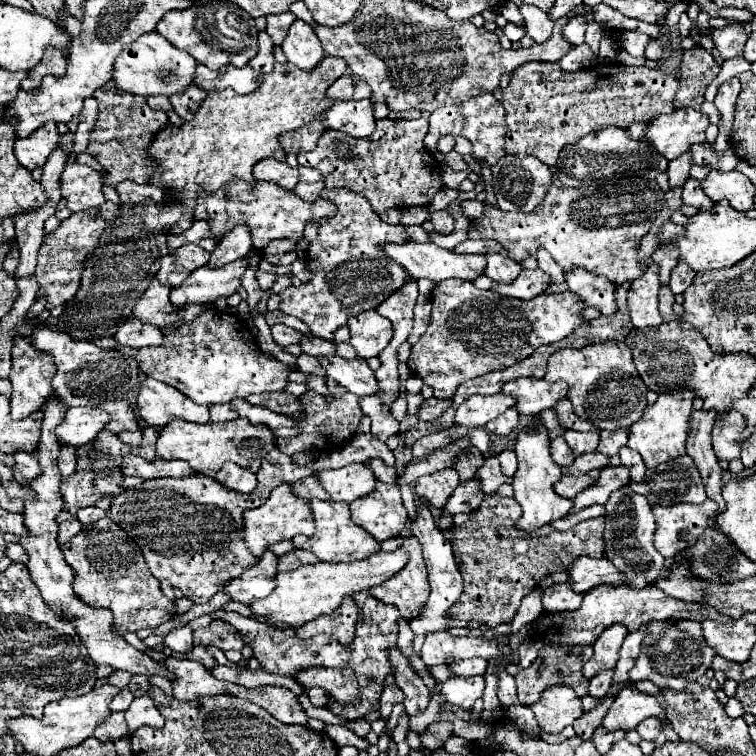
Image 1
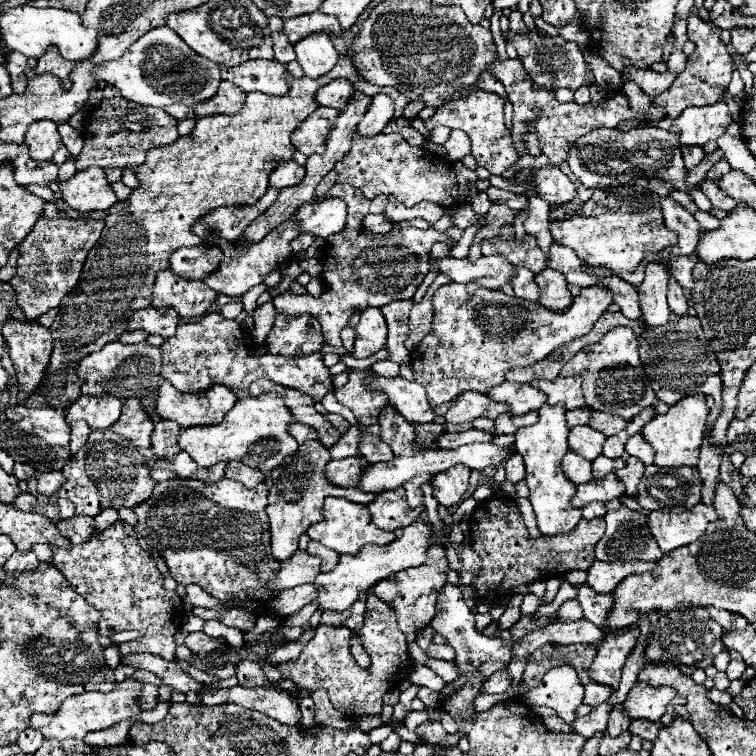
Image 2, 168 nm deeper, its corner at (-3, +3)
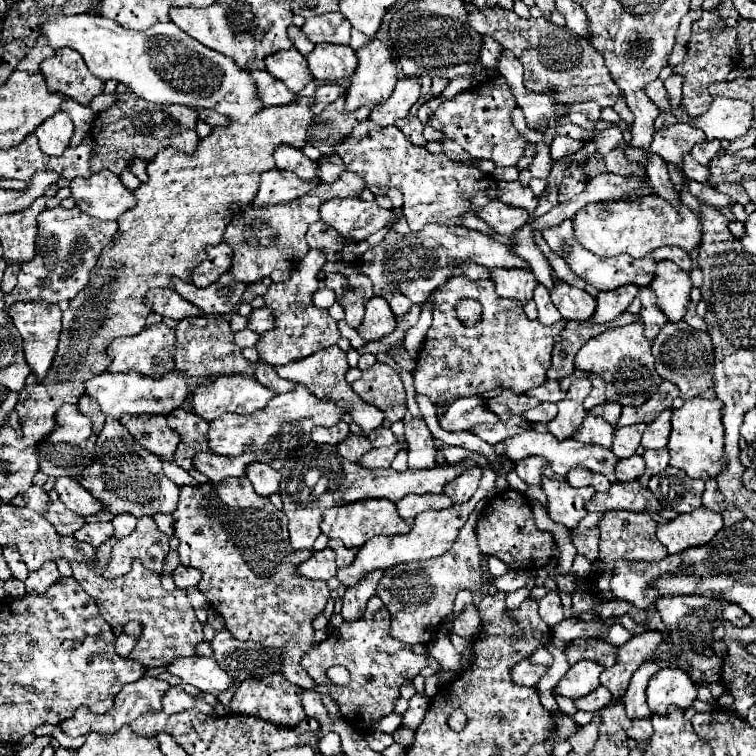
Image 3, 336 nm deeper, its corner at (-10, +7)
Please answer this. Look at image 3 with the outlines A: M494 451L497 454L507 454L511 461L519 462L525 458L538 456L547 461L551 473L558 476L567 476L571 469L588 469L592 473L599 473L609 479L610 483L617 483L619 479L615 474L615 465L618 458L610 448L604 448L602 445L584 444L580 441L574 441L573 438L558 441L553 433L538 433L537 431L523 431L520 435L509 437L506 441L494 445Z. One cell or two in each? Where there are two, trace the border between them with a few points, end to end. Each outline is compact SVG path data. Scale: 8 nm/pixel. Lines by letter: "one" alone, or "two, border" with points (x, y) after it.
A: one

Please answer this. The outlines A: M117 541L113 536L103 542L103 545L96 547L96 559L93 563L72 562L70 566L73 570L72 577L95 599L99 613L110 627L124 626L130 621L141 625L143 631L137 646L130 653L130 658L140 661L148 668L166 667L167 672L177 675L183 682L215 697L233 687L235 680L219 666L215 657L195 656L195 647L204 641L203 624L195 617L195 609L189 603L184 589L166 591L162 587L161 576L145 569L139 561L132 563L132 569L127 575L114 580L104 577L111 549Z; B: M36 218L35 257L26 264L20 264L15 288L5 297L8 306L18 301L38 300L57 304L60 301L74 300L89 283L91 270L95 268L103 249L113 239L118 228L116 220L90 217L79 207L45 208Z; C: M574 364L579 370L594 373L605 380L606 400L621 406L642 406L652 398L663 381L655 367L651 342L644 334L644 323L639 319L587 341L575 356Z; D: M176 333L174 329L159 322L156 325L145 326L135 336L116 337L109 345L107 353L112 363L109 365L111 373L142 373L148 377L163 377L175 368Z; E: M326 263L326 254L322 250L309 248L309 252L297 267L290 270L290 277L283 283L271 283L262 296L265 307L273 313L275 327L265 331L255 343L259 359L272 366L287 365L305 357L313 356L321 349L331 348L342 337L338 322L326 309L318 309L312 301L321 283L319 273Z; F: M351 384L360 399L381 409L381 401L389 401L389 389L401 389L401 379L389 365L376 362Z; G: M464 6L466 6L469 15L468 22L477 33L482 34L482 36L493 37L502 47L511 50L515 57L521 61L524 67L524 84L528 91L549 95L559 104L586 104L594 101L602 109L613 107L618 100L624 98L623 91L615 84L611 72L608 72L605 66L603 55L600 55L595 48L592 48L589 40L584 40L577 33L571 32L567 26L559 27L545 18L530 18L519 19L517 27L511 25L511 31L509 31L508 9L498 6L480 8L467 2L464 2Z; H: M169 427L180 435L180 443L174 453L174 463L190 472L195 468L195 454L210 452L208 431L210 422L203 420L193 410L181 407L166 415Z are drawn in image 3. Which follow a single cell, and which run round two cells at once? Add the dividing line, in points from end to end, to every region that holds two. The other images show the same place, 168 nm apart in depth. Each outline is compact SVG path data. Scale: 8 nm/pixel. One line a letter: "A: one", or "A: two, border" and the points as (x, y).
A: two, border (194, 656), (175, 658), (165, 666)
B: one
C: one
D: one
E: one
F: one
G: one
H: one

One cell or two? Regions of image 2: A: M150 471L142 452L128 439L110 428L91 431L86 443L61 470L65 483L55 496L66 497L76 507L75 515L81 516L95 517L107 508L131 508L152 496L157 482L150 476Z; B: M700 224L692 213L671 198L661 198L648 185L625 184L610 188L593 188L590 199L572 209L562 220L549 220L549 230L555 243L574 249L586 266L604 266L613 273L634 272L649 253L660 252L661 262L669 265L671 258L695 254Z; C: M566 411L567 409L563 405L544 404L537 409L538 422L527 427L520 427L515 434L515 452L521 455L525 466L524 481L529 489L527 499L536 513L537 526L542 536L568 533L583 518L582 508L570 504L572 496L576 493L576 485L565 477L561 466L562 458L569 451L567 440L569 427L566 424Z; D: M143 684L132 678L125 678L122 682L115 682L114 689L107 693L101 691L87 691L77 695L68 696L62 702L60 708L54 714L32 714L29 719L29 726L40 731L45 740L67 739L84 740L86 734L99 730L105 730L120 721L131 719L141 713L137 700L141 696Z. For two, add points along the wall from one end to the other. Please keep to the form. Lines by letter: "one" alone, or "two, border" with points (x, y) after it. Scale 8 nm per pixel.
A: one
B: two, border (661, 198), (659, 204), (663, 224), (676, 234), (676, 241), (658, 251)
C: one
D: one

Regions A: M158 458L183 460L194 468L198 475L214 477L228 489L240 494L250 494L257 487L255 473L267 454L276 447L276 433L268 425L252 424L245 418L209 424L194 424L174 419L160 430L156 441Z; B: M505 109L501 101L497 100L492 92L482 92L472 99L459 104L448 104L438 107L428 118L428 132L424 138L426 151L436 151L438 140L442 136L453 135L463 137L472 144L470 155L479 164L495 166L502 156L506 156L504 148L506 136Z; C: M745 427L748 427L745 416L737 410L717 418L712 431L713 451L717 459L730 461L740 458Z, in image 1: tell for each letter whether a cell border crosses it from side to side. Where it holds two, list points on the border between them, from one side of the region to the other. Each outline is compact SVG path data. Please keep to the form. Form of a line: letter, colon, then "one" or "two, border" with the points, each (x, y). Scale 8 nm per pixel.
A: two, border (254, 473), (228, 460), (214, 474), (214, 477)
B: one
C: one

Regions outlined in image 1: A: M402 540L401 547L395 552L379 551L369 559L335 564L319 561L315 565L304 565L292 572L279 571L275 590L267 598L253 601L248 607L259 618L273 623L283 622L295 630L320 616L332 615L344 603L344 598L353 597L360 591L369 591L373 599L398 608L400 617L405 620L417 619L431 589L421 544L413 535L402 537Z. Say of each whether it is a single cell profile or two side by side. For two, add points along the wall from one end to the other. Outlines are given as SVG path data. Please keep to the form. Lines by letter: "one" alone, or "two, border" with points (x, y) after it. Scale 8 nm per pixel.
A: two, border (400, 548), (408, 555), (406, 564), (387, 580), (367, 590)

